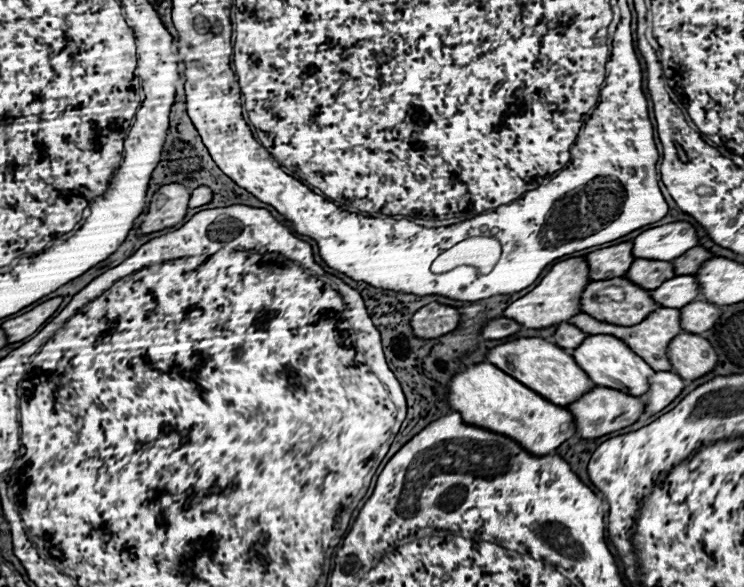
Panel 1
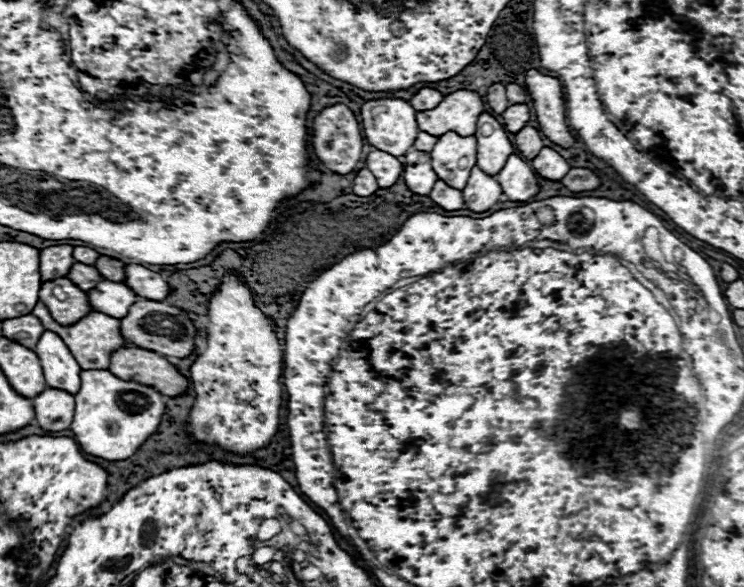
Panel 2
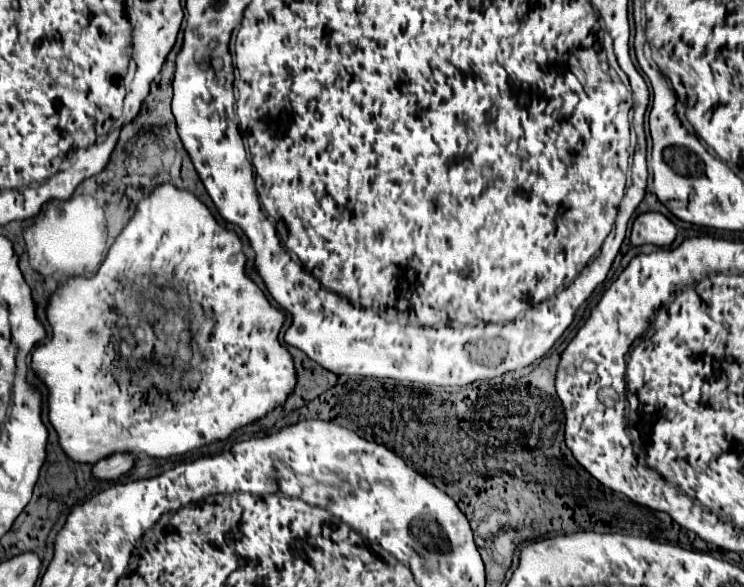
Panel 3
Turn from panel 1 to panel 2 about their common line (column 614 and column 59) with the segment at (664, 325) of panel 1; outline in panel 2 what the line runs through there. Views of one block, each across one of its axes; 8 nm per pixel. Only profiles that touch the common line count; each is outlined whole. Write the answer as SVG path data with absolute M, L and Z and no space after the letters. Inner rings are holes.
M42 302L38 306L34 306L32 314L42 322L44 330L50 330L50 332L58 334L64 340L64 344L68 346L68 350L72 352L72 356L76 358L80 368L108 368L110 352L126 346L122 336L120 336L118 320L110 318L110 316L106 316L102 312L90 312L90 316L84 316L82 320L78 320L78 324L70 324L70 326L60 326L56 320L52 320L48 308Z

